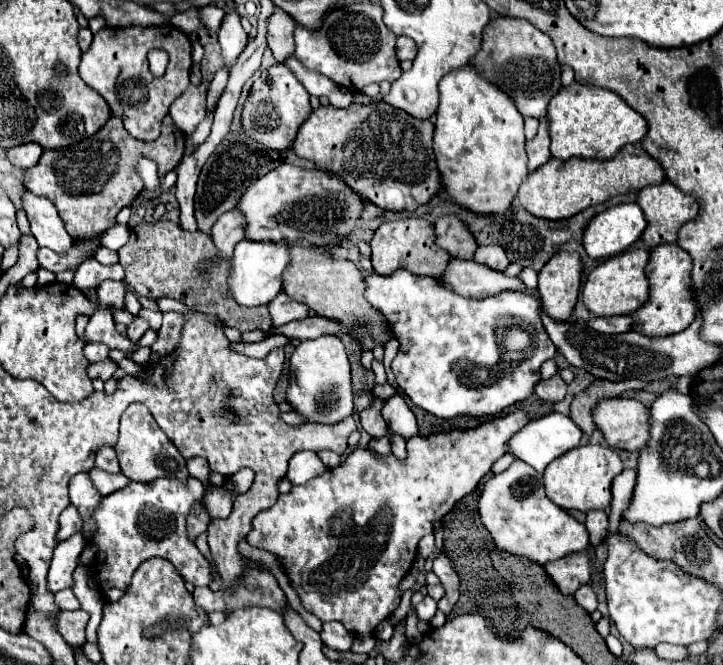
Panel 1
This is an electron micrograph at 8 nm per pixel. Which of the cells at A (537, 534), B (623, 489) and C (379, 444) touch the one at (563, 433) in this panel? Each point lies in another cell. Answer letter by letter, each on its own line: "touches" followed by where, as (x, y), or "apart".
A: touches (529, 465)
B: apart
C: apart

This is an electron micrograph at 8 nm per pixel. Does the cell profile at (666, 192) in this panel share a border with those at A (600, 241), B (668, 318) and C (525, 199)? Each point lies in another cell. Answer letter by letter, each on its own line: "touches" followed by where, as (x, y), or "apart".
A: touches (643, 215)
B: touches (662, 243)
C: touches (651, 184)

